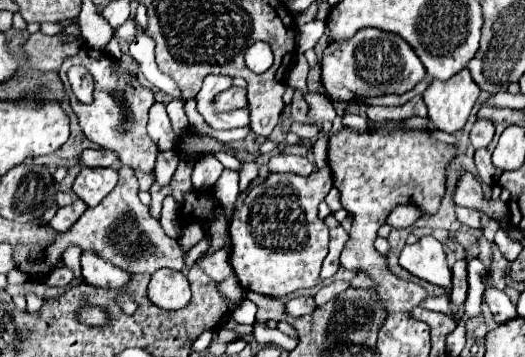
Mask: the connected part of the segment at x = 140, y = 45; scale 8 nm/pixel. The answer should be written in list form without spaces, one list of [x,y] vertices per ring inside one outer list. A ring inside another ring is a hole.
[[[137,25],[137,35],[135,39],[129,43],[129,55],[141,65],[141,73],[145,75],[145,79],[157,87],[159,91],[171,95],[171,97],[177,97],[177,99],[183,99],[181,97],[181,89],[175,85],[175,81],[161,73],[157,63],[155,63],[155,41],[143,31],[141,25]]]

